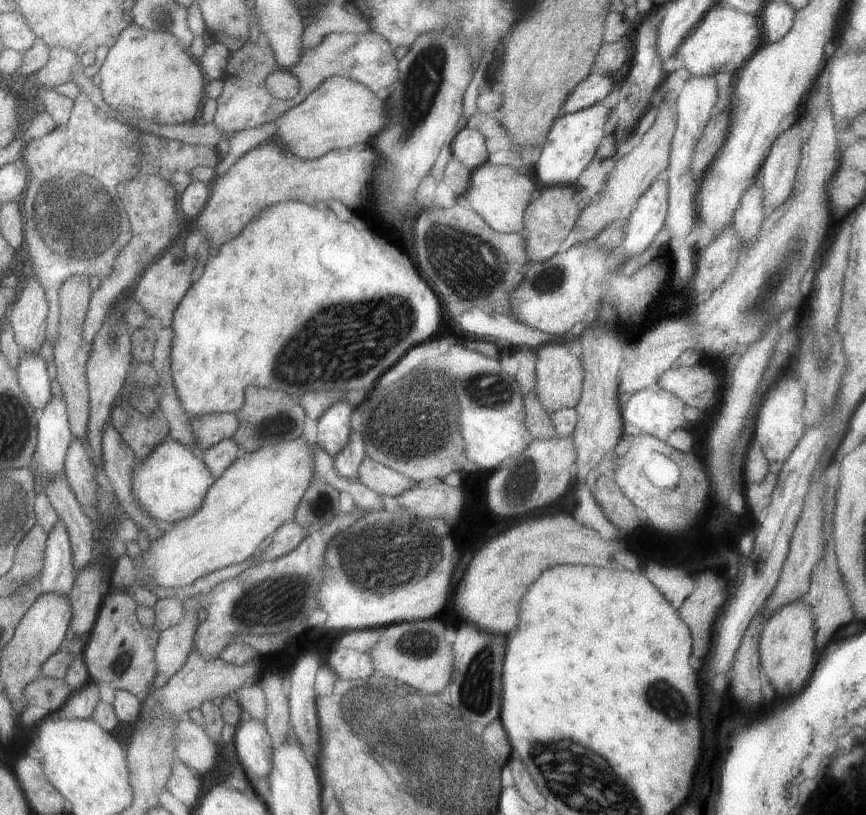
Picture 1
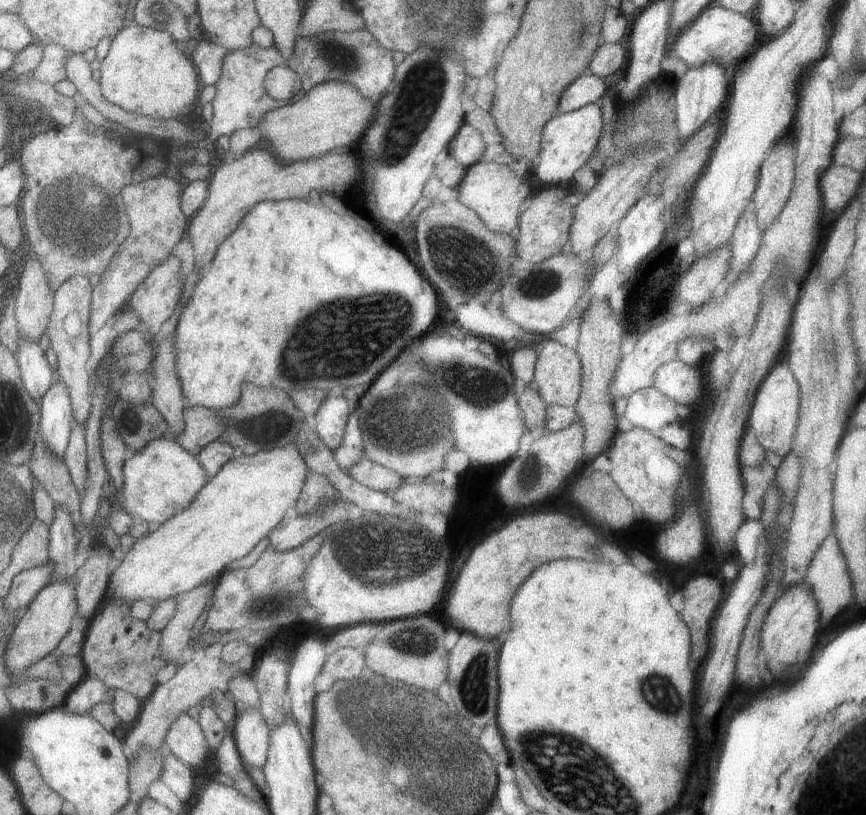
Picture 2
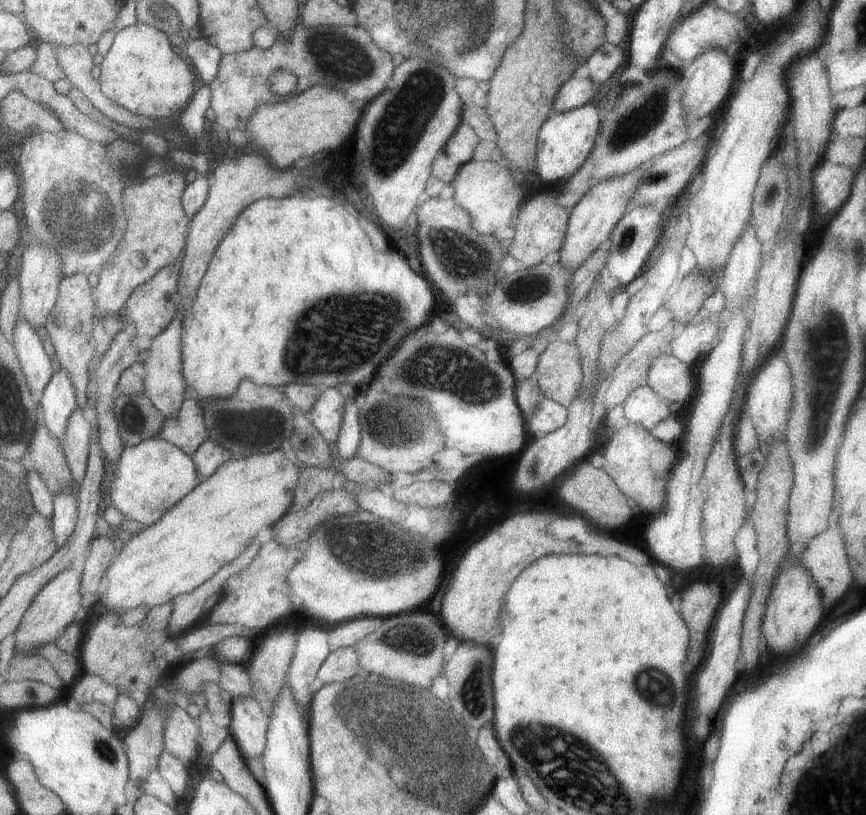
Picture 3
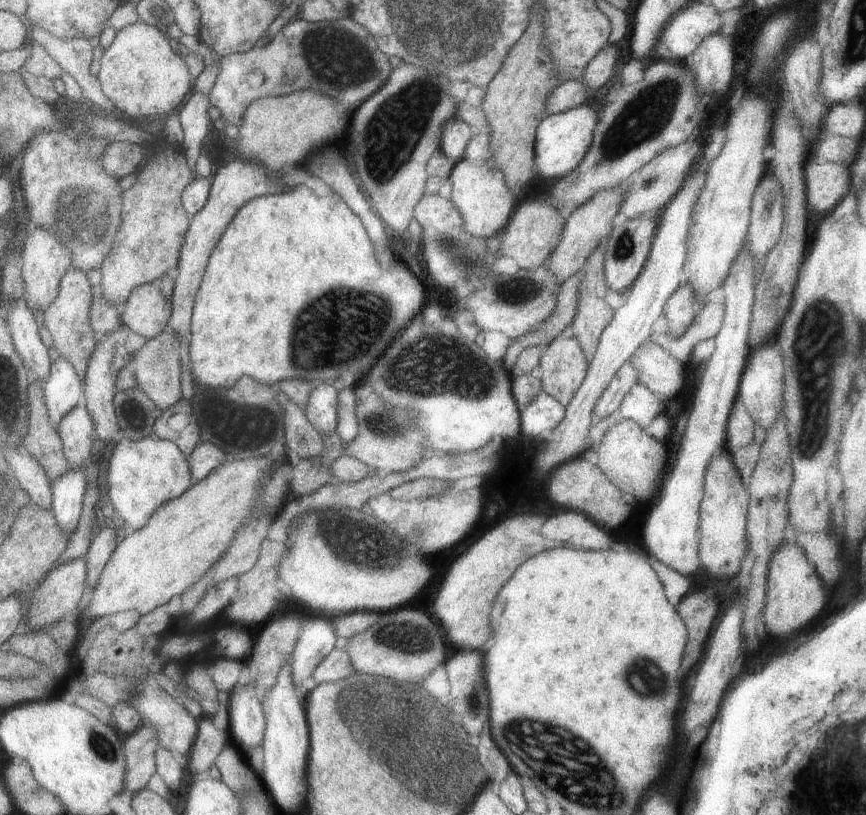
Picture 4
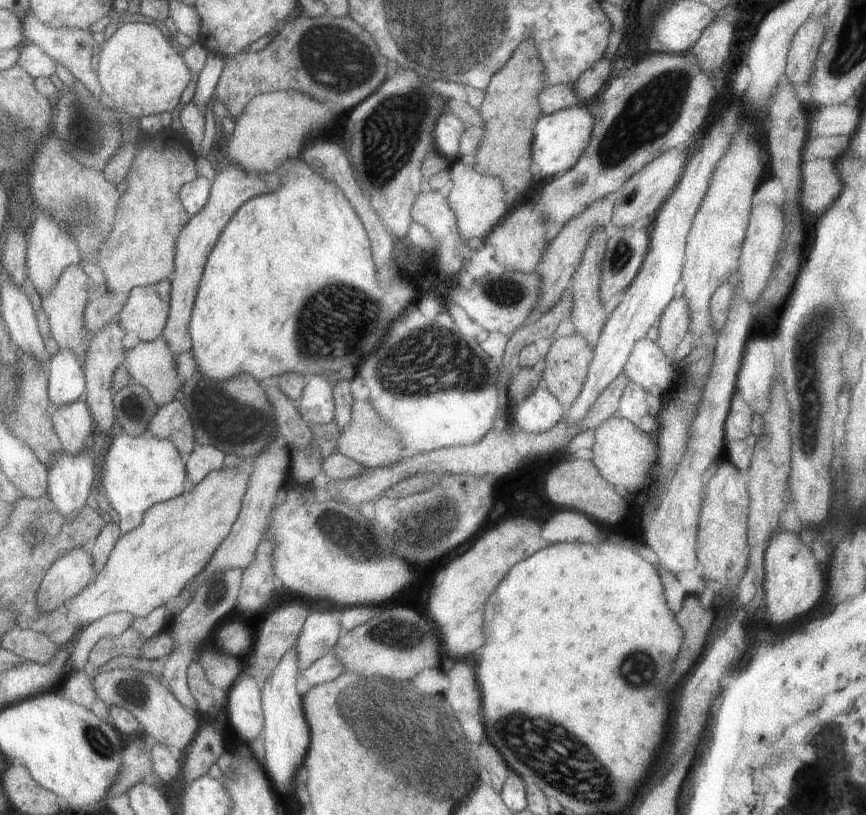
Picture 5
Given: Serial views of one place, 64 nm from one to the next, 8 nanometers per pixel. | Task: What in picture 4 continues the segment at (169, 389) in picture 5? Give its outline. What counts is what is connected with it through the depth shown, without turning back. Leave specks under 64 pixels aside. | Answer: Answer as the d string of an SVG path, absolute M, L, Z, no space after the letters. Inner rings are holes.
M163 330L159 336L147 340L141 344L141 348L135 354L129 354L129 368L133 368L133 376L137 380L137 386L149 396L149 400L163 412L169 406L177 404L181 396L181 378L179 378L179 352L183 350L183 344L171 336L171 332Z

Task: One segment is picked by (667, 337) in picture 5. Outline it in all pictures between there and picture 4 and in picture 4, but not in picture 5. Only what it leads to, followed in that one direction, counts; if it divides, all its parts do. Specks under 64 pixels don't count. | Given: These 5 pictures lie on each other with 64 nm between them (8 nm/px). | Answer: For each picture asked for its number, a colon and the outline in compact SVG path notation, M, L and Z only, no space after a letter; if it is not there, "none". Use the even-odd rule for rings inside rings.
4: M683 286L683 290L679 290L677 294L673 294L663 312L667 318L667 334L671 338L681 338L681 334L685 334L687 326L693 322L693 292L691 286Z

